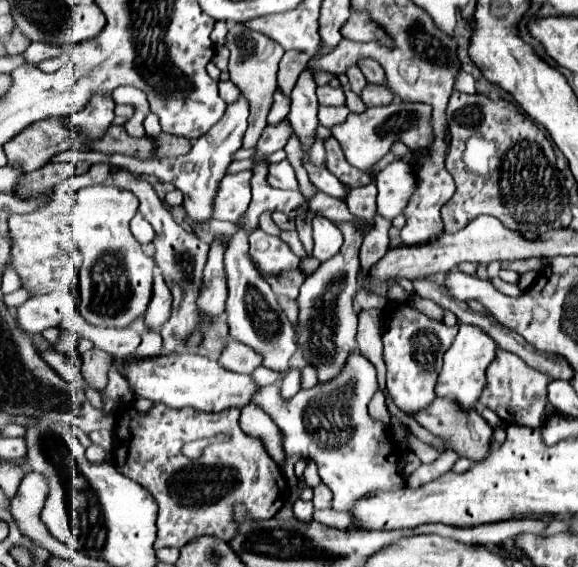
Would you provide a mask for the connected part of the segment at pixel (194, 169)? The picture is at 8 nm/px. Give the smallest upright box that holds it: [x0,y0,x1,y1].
[50,94,249,224]

